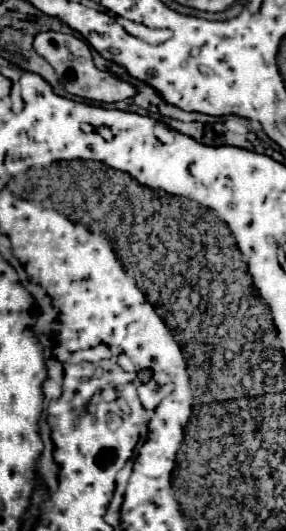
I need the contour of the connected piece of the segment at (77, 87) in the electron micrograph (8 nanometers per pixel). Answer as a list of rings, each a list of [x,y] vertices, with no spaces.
[[[41,32],[33,40],[33,48],[37,54],[41,54],[41,58],[45,58],[53,66],[61,86],[73,96],[93,100],[93,102],[119,102],[119,100],[127,100],[127,98],[135,96],[135,88],[129,82],[117,80],[109,72],[97,70],[93,64],[93,58],[91,58],[89,44],[83,42],[81,38],[75,38],[73,34]]]

